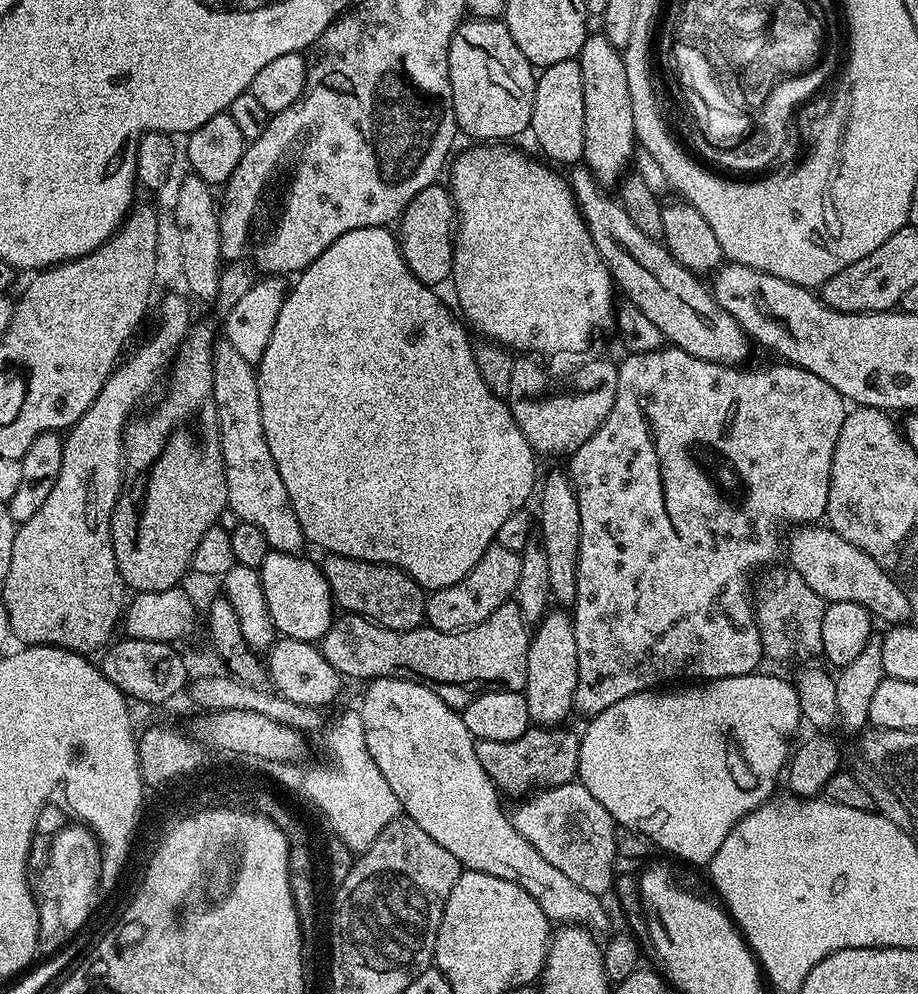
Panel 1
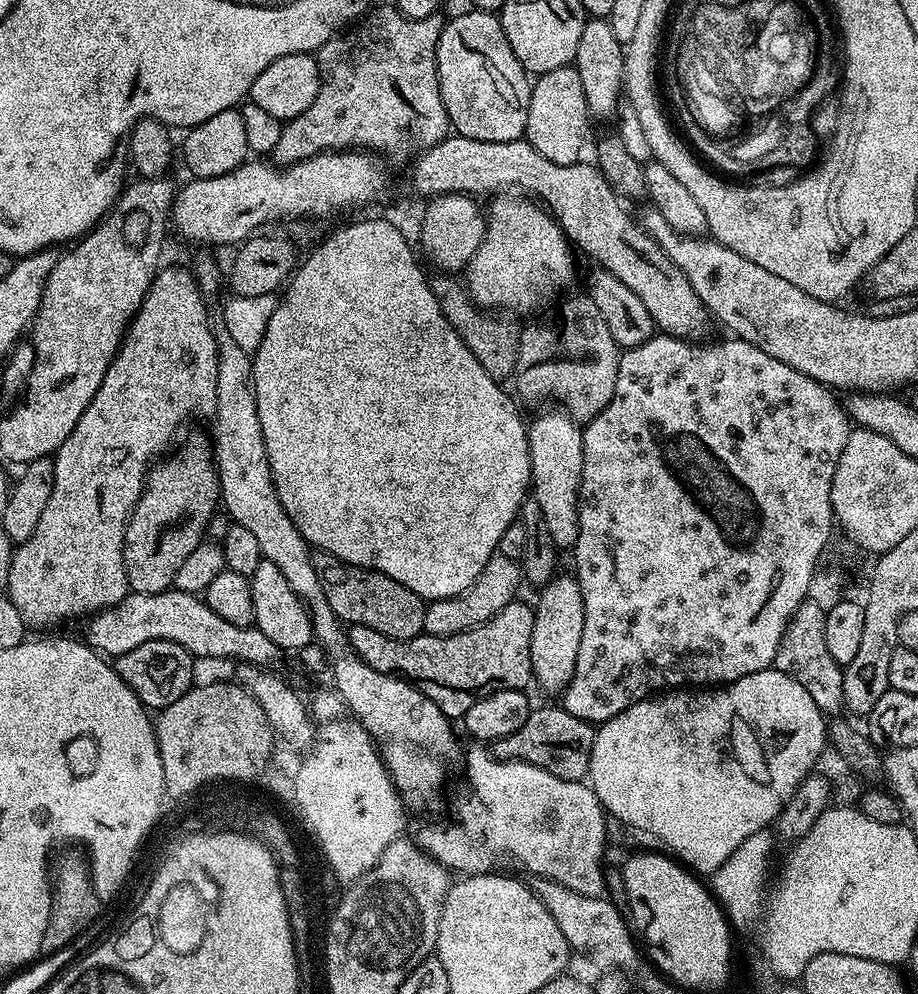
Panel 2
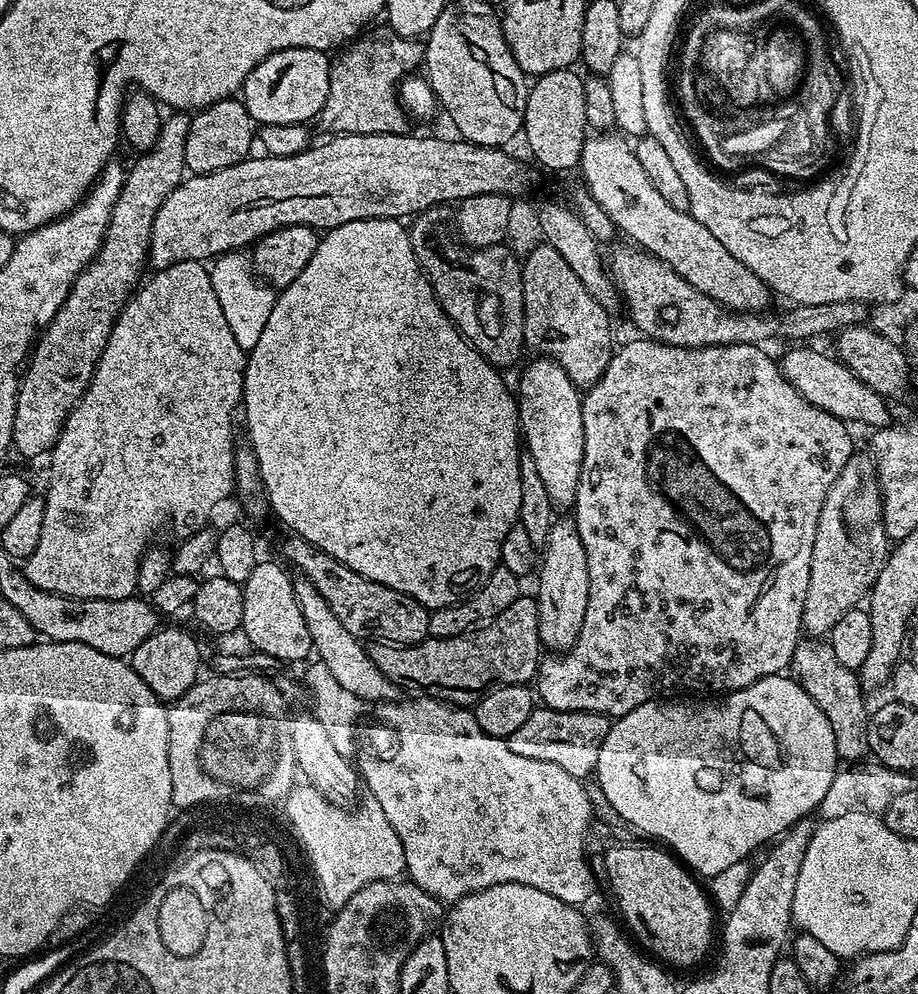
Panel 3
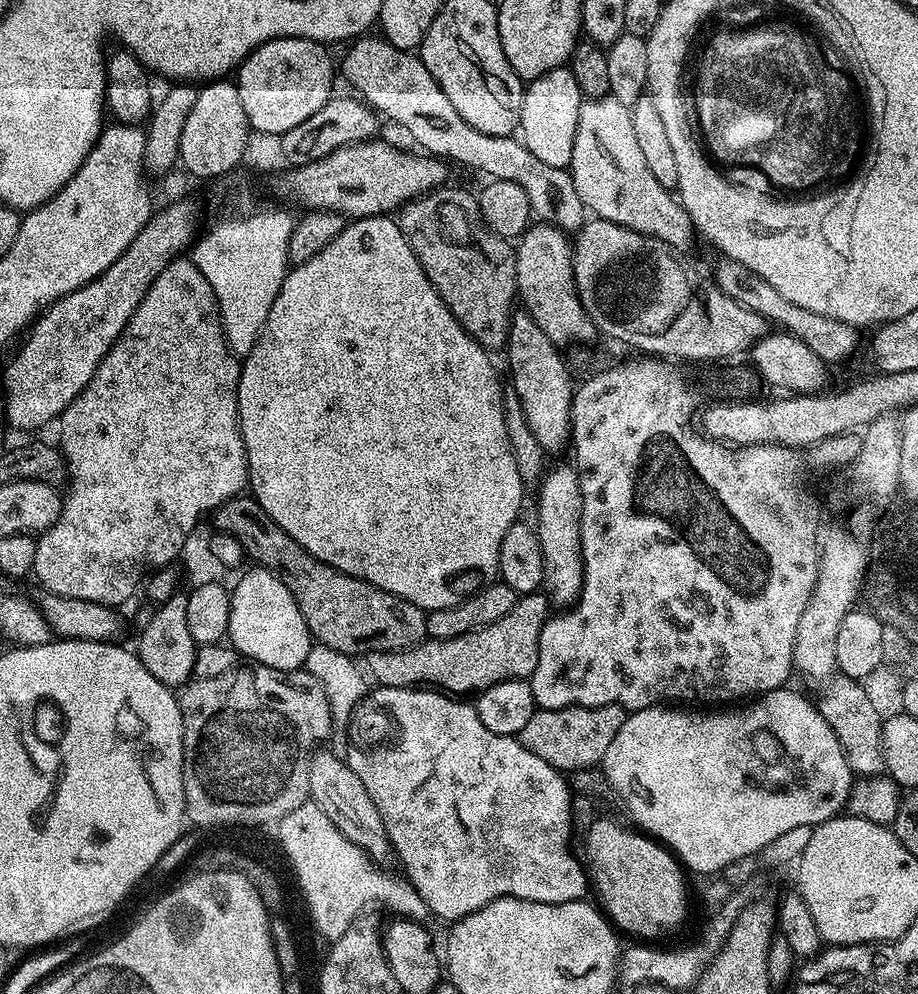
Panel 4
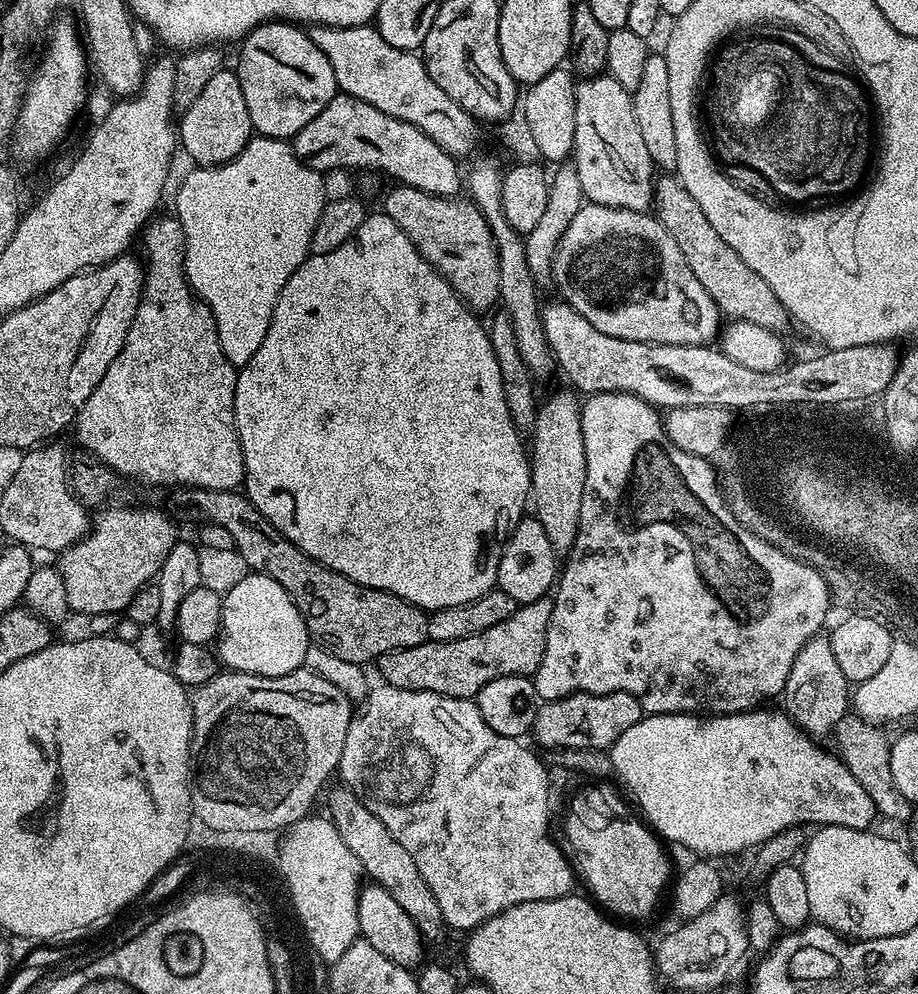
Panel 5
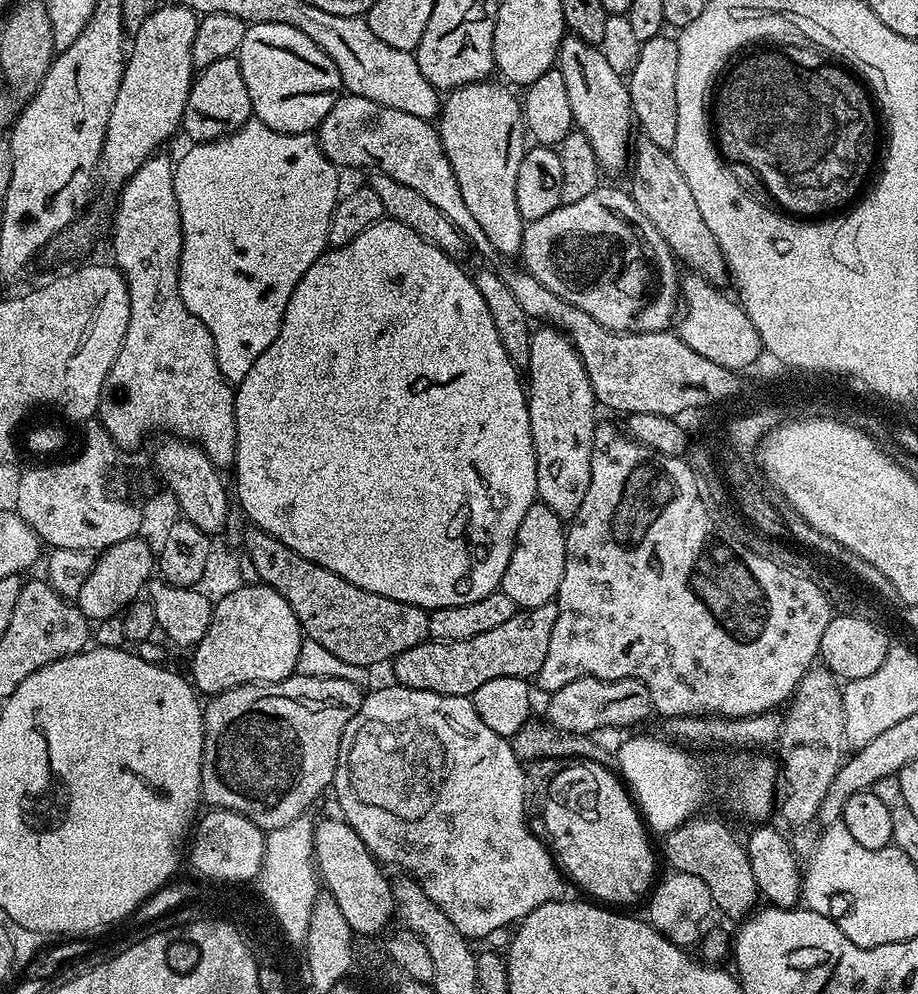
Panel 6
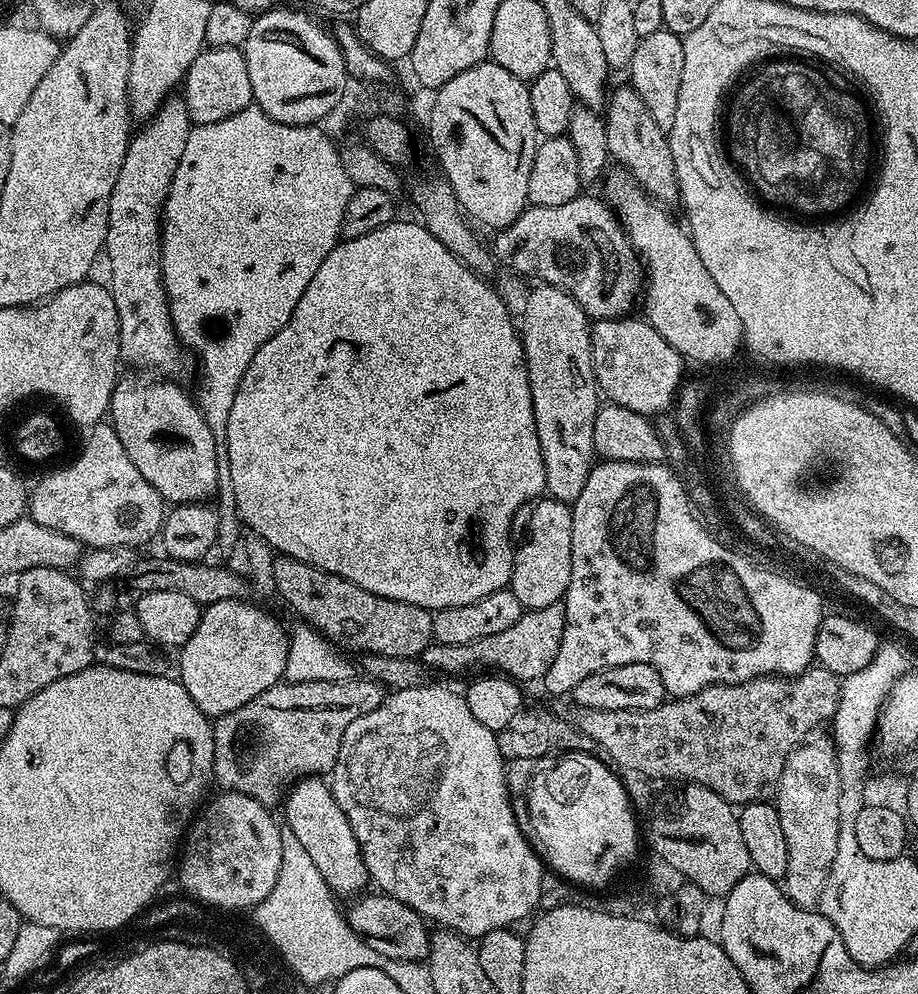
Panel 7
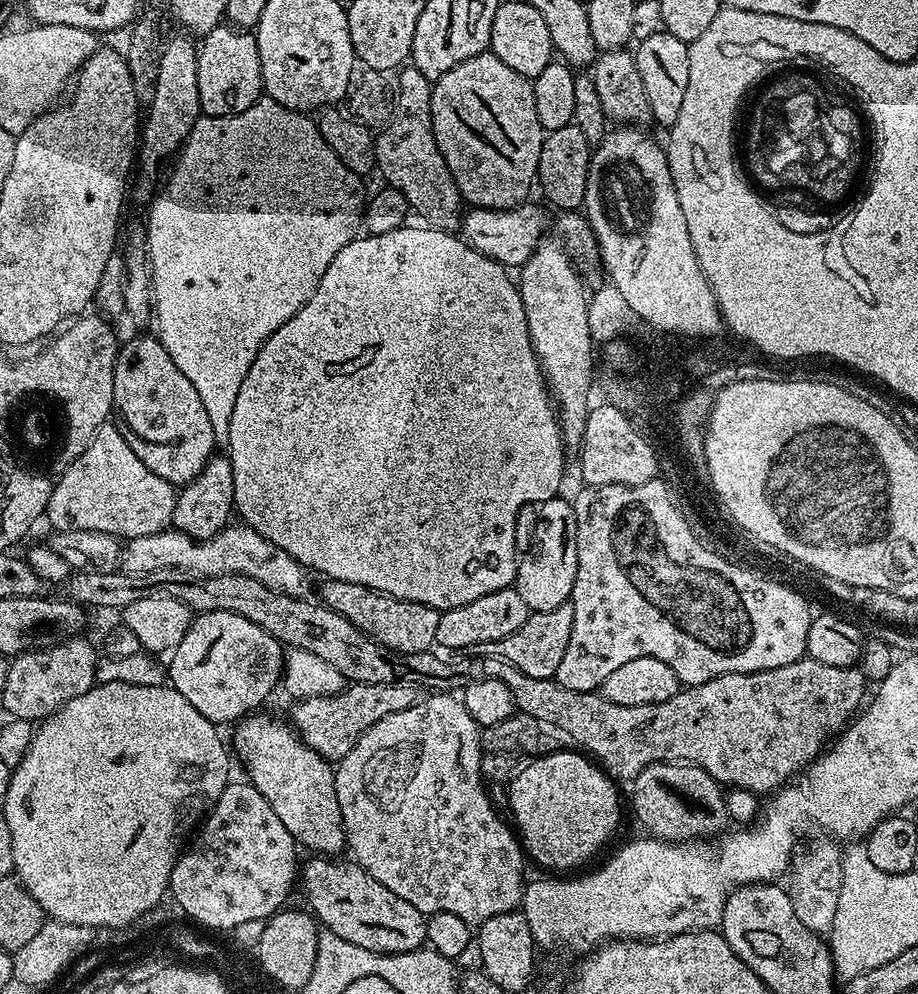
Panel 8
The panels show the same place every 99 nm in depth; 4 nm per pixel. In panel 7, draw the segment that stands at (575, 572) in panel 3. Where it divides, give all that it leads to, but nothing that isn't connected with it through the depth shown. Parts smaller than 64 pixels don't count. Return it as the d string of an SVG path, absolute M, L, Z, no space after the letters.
M543 282L535 286L537 288L525 298L520 316L518 312L518 331L524 341L534 422L546 466L546 492L551 499L561 500L570 506L578 498L578 494L582 494L582 486L586 486L586 478L596 456L594 418L598 411L598 385L592 369L592 330L589 316L584 313L582 306L578 306L578 302L574 302L574 298L570 298L570 294Z

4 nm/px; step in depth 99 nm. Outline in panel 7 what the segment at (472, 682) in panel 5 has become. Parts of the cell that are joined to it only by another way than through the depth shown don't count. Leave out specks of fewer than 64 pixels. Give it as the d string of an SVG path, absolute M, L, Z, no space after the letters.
M563 603L533 608L525 610L518 618L518 622L514 622L514 626L510 626L510 630L502 630L499 634L490 634L490 638L478 638L478 642L466 642L465 644L438 644L433 642L425 650L422 659L425 666L433 673L472 672L475 668L492 668L488 670L507 674L516 682L523 682L522 680L540 682L543 681L544 675L550 670L550 662L554 662L554 658L558 654L558 646L562 646L562 630L565 626L566 614L564 613Z

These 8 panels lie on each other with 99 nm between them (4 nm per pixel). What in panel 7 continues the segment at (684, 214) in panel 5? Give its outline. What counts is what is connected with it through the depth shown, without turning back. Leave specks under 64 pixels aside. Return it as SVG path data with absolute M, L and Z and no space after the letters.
M630 86L613 87L606 100L606 111L603 113L606 126L606 146L608 155L616 160L621 169L629 172L638 182L638 186L647 196L651 196L658 204L675 205L680 199L680 187L674 170L674 154L670 154L670 146L665 129L654 122L650 110L646 110L646 102Z

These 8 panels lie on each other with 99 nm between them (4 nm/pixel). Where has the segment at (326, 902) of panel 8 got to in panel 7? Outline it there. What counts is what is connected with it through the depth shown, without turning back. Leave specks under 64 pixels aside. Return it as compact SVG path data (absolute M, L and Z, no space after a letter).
M375 894L376 896L361 895L353 899L346 908L348 925L363 940L391 960L402 962L424 962L428 959L428 942L430 928L423 916L417 914L406 902L398 902L398 898Z

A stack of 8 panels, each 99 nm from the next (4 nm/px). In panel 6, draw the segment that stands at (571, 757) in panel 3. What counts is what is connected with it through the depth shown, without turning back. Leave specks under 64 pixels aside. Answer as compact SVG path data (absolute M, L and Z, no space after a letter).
M574 678L574 682L562 686L562 690L551 693L547 700L548 723L558 726L558 730L570 730L570 734L583 736L600 734L603 728L628 728L631 724L640 724L654 712L650 690L638 678Z

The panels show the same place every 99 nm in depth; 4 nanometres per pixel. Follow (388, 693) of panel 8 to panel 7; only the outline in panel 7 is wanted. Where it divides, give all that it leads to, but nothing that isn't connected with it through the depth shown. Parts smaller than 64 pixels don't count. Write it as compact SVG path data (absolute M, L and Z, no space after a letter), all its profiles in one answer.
M353 678L342 682L302 682L289 684L281 682L270 690L258 694L246 706L238 706L230 714L219 717L212 724L214 738L214 762L212 775L221 789L238 794L246 794L260 804L279 805L286 793L298 780L320 778L331 773L342 746L342 734L346 726L362 714L370 714L384 701L386 692L371 678Z

